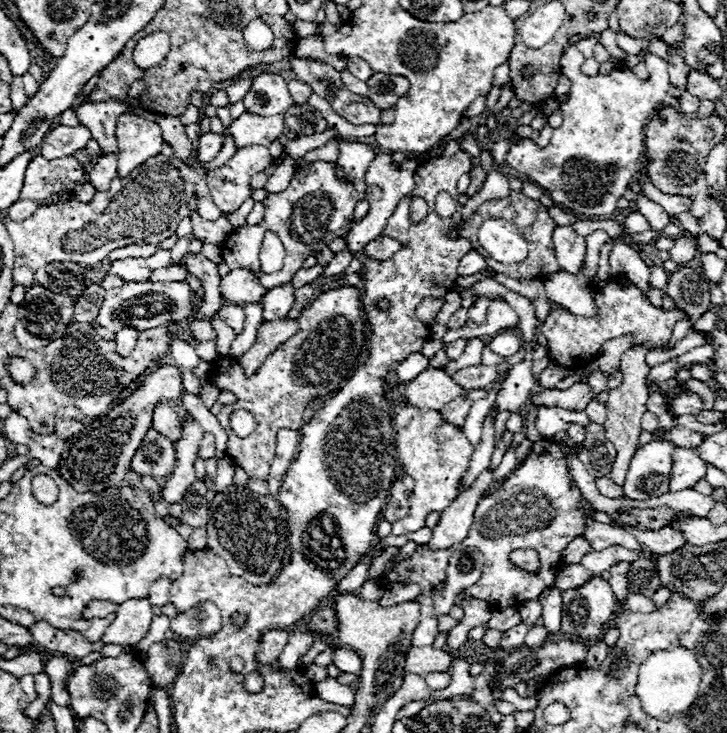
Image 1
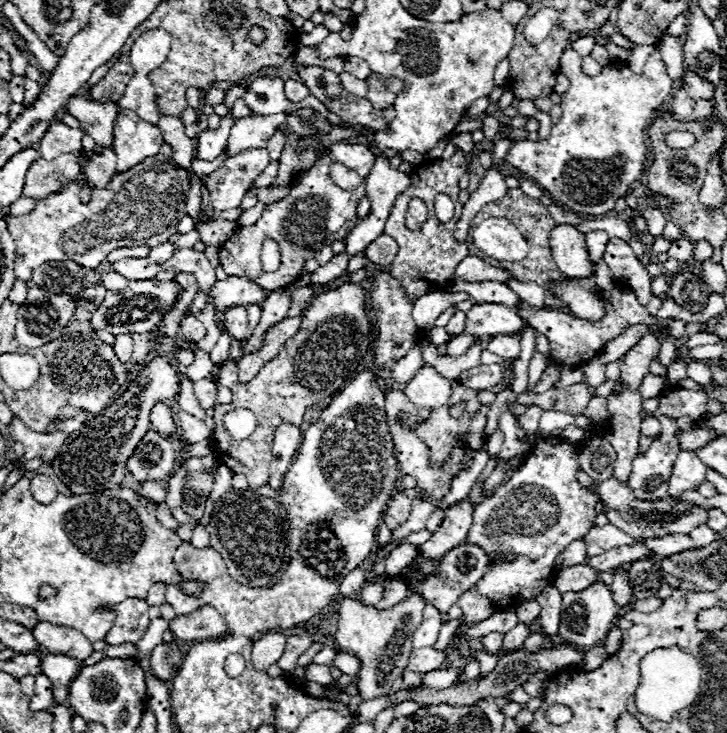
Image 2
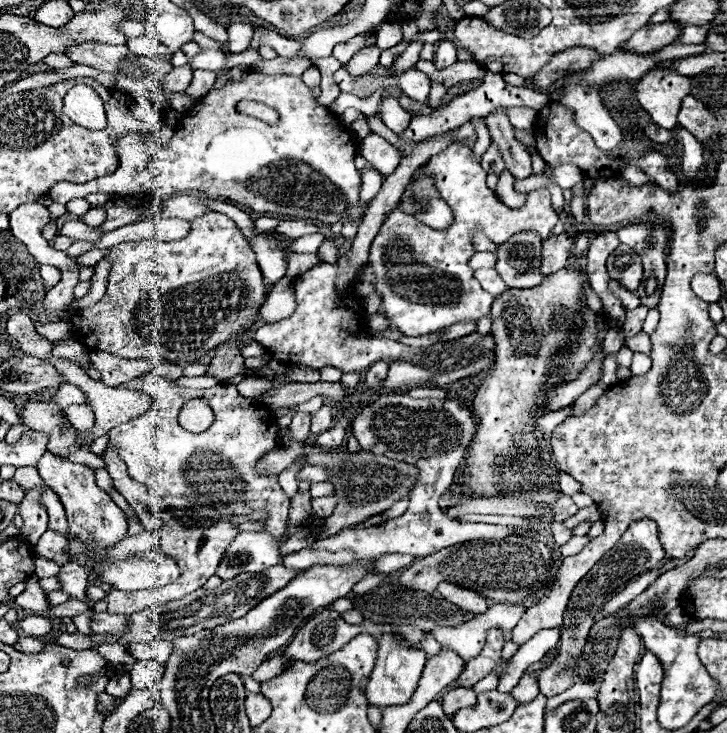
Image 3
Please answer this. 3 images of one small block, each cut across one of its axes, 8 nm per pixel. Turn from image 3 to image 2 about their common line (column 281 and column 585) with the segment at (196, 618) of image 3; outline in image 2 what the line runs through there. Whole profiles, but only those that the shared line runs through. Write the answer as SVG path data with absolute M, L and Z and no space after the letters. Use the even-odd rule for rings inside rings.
M578 564L572 568L562 568L552 578L552 586L556 586L562 594L564 592L582 592L588 584L594 584L600 578L598 572L592 572L586 564Z

